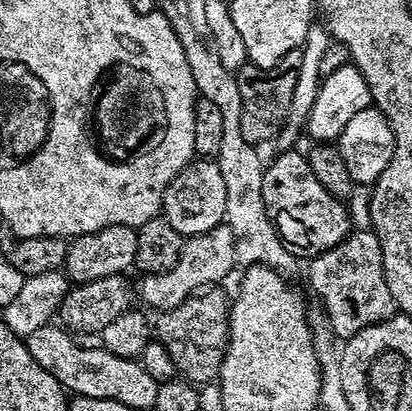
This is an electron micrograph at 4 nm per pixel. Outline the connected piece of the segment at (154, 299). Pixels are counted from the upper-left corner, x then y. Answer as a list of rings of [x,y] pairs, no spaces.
[[[226,223],[213,227],[196,237],[188,237],[181,247],[181,255],[177,255],[177,263],[164,273],[145,273],[138,279],[139,297],[148,305],[148,310],[166,311],[175,309],[185,299],[195,296],[196,293],[220,284],[222,277],[231,273],[231,268],[236,268],[235,236]]]

